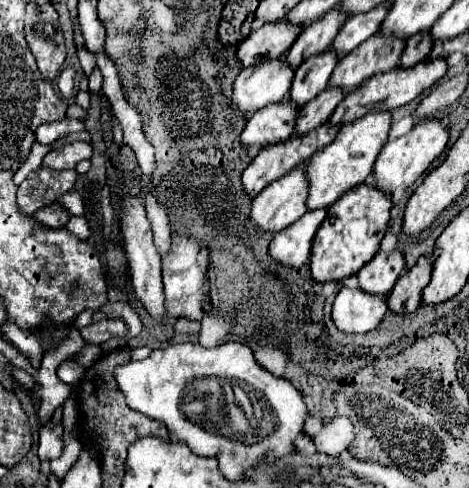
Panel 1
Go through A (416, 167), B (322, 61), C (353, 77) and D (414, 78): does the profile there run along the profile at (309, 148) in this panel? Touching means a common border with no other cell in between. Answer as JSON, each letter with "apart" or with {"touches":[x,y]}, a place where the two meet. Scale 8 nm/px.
{"A":"apart","B":"apart","C":"apart","D":{"touches":[333,125]}}

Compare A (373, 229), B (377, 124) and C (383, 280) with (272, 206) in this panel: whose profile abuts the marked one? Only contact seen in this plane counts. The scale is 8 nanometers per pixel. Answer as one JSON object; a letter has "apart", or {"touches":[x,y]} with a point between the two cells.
{"A":"apart","B":{"touches":[307,187]},"C":"apart"}

